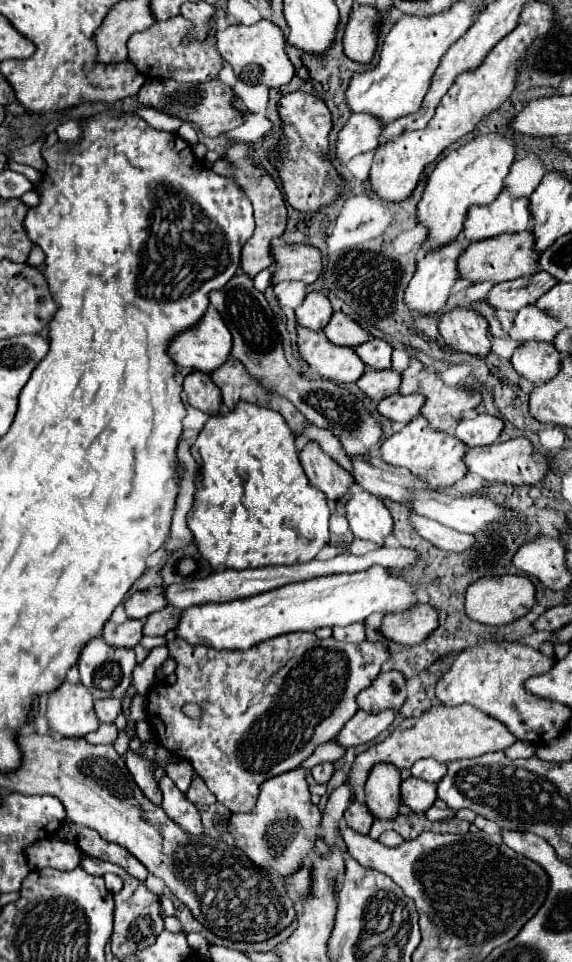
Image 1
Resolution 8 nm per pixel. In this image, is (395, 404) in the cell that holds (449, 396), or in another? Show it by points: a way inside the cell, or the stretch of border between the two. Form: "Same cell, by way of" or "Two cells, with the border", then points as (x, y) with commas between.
Two cells, with the border (398, 392), (405, 396), (413, 394), (423, 395), (425, 397), (425, 401), (422, 405), (422, 408), (420, 409), (420, 414)

